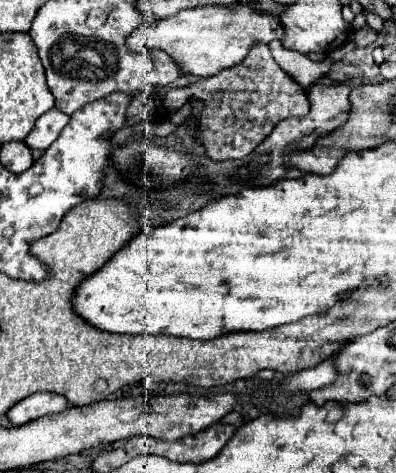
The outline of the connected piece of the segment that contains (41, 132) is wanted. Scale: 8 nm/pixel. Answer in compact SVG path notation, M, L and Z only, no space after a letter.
M57 108L45 112L43 116L39 116L33 130L27 134L25 144L29 148L39 148L39 150L49 148L49 144L53 144L53 140L61 134L61 130L65 128L67 122L69 122L69 116L59 112Z

